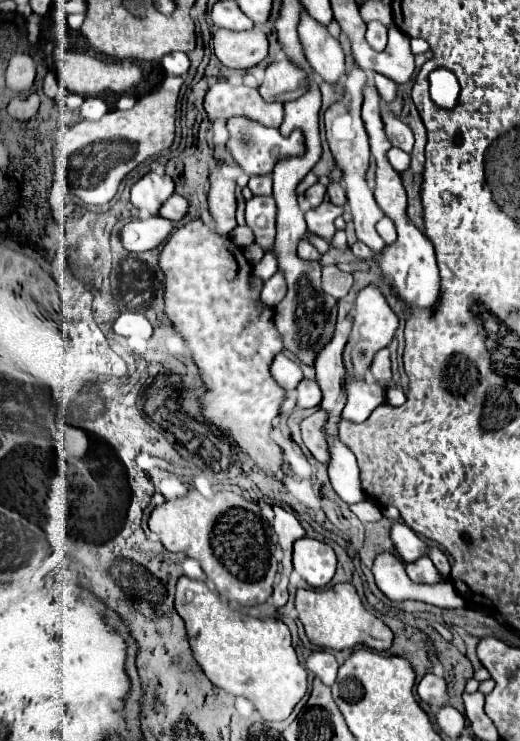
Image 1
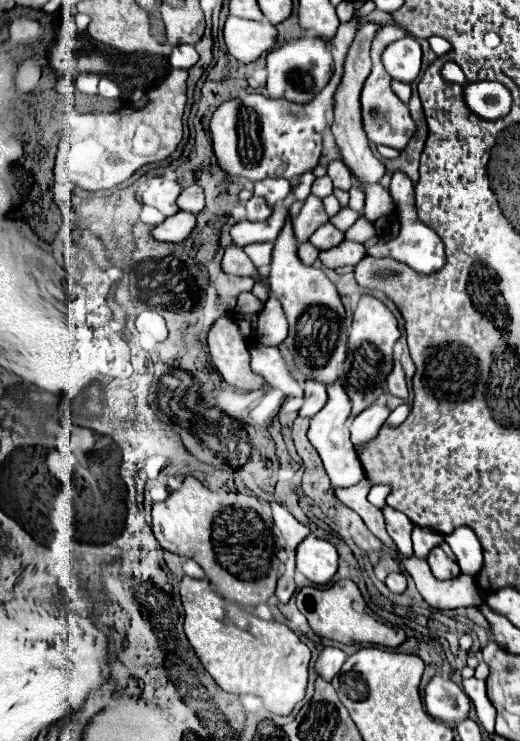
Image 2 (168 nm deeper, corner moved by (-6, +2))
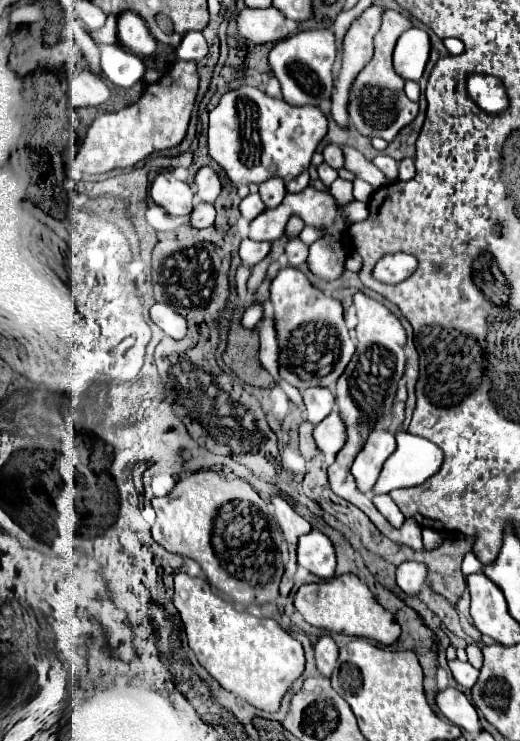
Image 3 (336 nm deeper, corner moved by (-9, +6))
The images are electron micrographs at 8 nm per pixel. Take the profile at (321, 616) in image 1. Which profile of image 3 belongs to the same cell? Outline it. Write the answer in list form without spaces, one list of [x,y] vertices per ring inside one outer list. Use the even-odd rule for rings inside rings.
[[[342,574],[332,580],[322,580],[318,584],[302,586],[294,596],[294,606],[304,616],[306,622],[328,632],[360,636],[376,640],[380,644],[394,644],[396,638],[400,636],[400,626],[396,624],[394,616],[376,602],[368,586],[360,582],[358,576],[354,574]]]

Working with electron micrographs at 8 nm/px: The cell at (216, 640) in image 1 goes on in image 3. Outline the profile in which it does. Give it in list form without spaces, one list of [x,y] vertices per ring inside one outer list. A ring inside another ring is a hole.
[[[184,572],[176,574],[176,578],[174,578],[174,606],[184,624],[188,646],[196,654],[198,662],[206,668],[206,672],[214,680],[218,680],[218,684],[224,690],[240,696],[248,704],[252,704],[264,712],[276,712],[284,692],[304,672],[306,658],[304,658],[302,644],[296,638],[292,638],[288,632],[284,632],[276,620],[256,618],[256,616],[248,614],[246,610],[238,610],[234,604],[220,598],[204,578],[192,578]]]

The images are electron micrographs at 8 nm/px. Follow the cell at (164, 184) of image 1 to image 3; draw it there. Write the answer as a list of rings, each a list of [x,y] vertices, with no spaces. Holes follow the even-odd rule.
[[[160,172],[150,188],[150,196],[152,200],[162,206],[168,214],[174,214],[174,216],[188,216],[192,212],[192,188],[174,178],[172,172]]]

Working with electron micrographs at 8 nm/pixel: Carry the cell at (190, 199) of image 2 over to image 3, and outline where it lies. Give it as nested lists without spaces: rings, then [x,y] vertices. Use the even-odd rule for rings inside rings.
[[[208,166],[200,168],[196,174],[196,198],[200,202],[214,202],[220,190],[222,190],[222,184],[218,174]]]

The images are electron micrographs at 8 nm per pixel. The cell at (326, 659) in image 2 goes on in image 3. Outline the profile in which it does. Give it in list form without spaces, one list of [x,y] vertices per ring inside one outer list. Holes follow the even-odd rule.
[[[322,636],[322,638],[318,638],[314,650],[316,650],[316,666],[318,666],[320,674],[330,676],[336,666],[336,660],[338,660],[336,642],[330,636]]]

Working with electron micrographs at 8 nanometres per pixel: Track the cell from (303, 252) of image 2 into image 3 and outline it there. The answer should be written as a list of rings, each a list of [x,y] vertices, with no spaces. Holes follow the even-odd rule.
[[[292,238],[292,240],[288,240],[286,242],[286,246],[284,246],[284,262],[288,264],[288,266],[300,266],[300,264],[304,264],[304,260],[308,258],[308,246],[300,240],[300,238]]]

